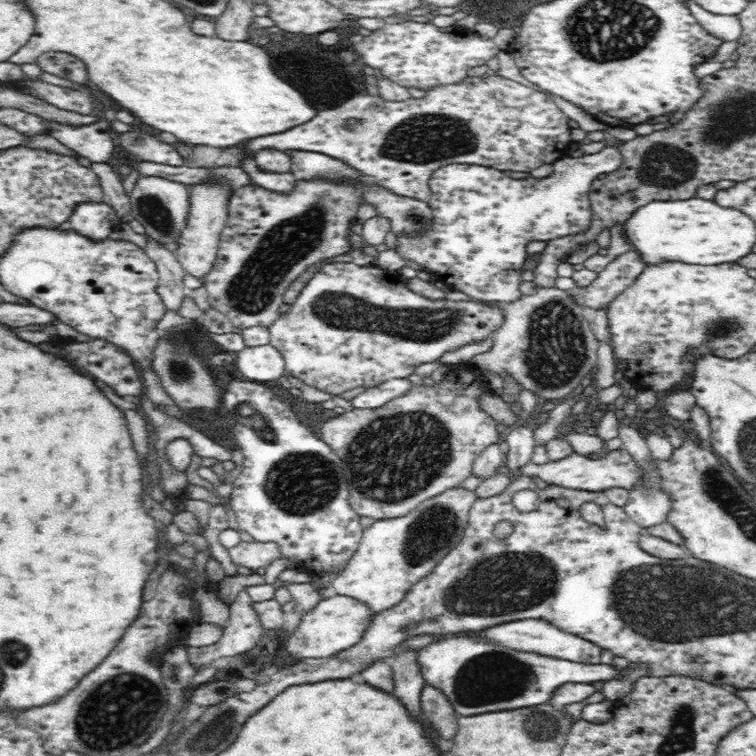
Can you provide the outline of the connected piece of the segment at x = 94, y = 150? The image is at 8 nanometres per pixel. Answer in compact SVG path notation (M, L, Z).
M103 119L88 126L68 126L48 120L50 134L60 144L76 152L85 162L108 163L114 156L114 142L110 136L110 125Z

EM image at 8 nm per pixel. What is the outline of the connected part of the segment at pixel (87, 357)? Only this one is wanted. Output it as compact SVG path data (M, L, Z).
M96 339L88 342L66 342L58 346L64 356L74 360L88 376L94 380L100 380L108 388L112 388L118 396L140 396L142 394L142 380L138 374L138 368L134 366L134 361L125 352L120 352L115 344L111 342Z

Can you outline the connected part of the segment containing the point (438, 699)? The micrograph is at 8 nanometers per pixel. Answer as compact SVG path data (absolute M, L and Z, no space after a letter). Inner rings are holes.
M425 683L420 694L422 714L430 720L431 727L440 732L442 738L452 738L457 730L457 713L452 709L448 698L436 687Z

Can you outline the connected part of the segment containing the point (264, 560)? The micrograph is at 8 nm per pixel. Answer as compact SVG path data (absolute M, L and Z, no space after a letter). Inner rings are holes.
M240 541L234 548L229 548L228 553L236 567L245 566L254 572L280 558L280 547L274 542Z

